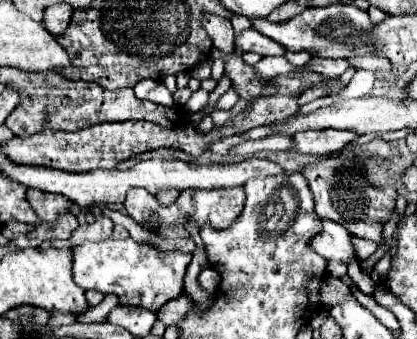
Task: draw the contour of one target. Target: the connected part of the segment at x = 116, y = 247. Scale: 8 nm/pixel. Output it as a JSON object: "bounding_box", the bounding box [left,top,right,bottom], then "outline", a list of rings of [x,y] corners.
{"bounding_box":[72,236,192,312],"outline":[[[132,236],[126,240],[102,240],[84,242],[74,248],[72,274],[74,282],[84,290],[98,290],[102,294],[116,294],[120,304],[146,306],[146,310],[158,312],[168,300],[178,298],[184,292],[184,274],[192,254],[180,250],[160,250],[152,244],[136,242]]]}

